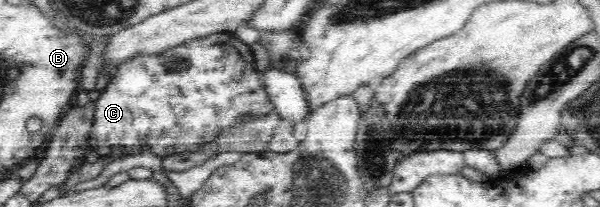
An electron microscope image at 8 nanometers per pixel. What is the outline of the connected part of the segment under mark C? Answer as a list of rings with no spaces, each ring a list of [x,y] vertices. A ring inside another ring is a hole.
[[[215,32],[181,42],[160,52],[137,52],[128,55],[117,65],[99,98],[92,103],[90,131],[78,158],[70,165],[69,174],[75,175],[87,163],[87,155],[95,153],[99,159],[113,161],[115,155],[137,155],[143,151],[165,159],[173,153],[201,151],[215,141],[225,129],[267,117],[275,112],[275,104],[268,98],[261,81],[255,52],[235,33]]]

